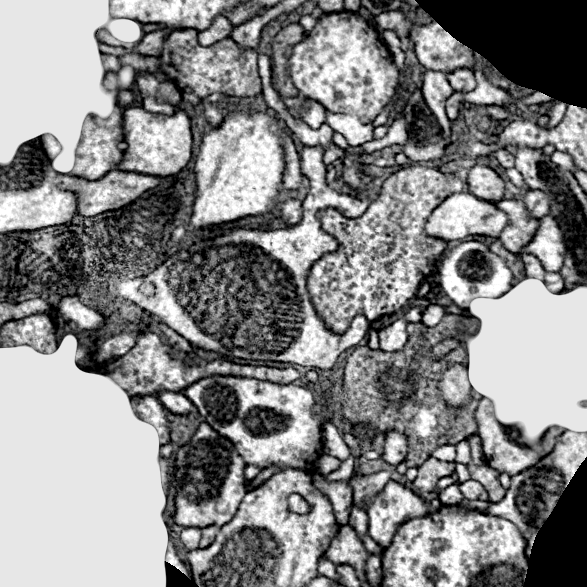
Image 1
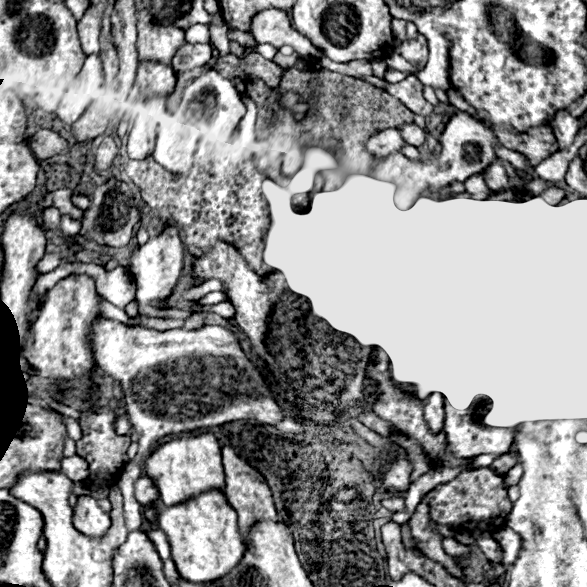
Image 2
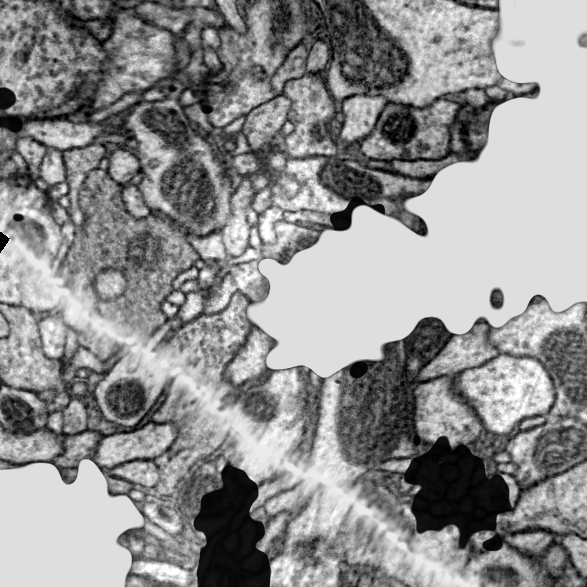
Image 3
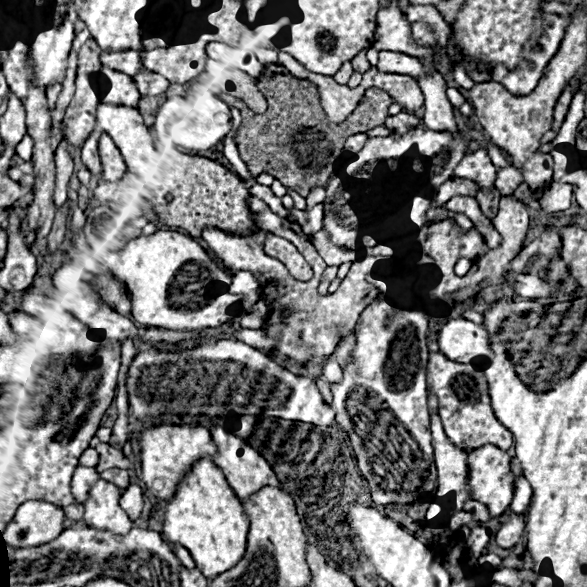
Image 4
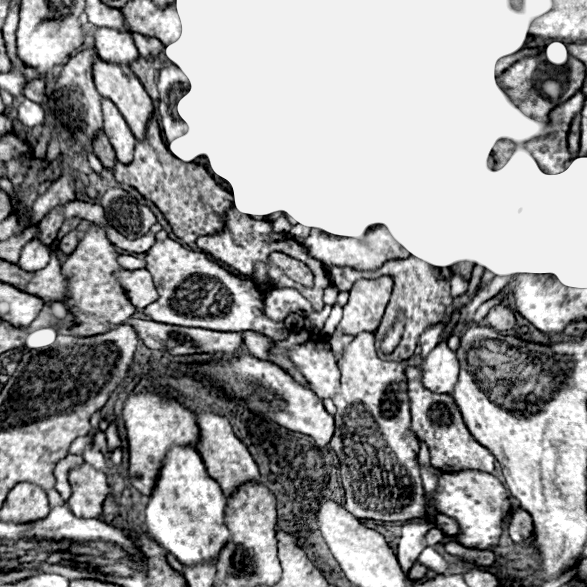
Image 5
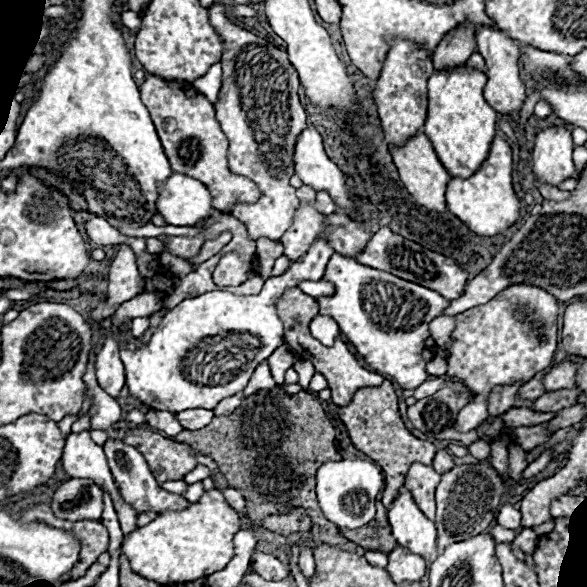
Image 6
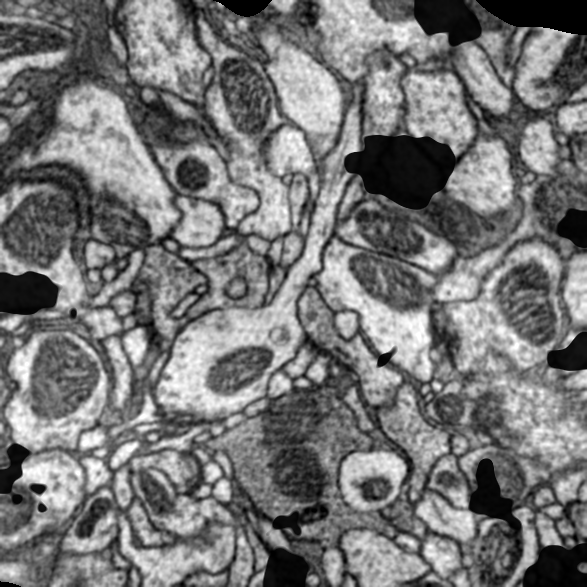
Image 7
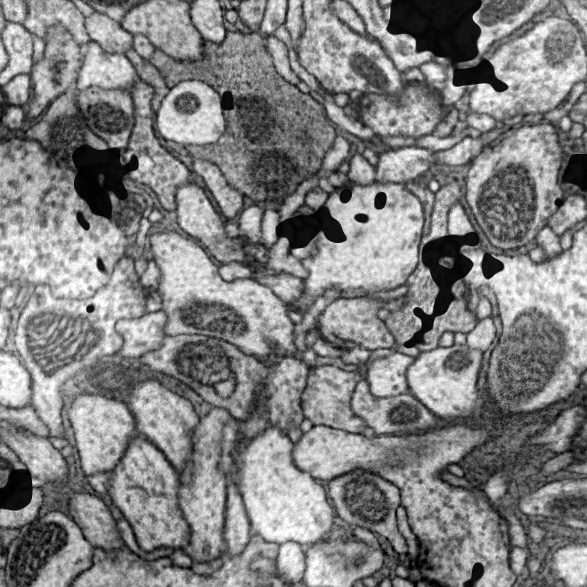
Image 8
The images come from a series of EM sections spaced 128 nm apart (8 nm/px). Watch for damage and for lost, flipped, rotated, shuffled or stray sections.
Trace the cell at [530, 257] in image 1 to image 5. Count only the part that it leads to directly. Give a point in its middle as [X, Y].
[147, 46]

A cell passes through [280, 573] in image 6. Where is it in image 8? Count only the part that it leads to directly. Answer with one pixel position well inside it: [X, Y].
[279, 51]

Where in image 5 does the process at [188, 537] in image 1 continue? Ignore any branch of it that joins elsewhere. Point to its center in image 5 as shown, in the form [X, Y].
[502, 318]

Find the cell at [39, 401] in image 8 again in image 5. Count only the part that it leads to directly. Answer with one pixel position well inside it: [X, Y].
[98, 300]

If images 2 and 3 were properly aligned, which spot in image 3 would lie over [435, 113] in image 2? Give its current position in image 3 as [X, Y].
[100, 140]

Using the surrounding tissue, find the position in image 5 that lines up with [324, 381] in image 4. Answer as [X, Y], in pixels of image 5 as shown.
[330, 396]

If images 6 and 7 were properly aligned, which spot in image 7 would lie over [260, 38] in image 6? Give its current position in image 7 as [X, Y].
[234, 55]

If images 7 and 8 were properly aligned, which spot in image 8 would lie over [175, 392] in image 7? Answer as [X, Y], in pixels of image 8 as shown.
[409, 202]

